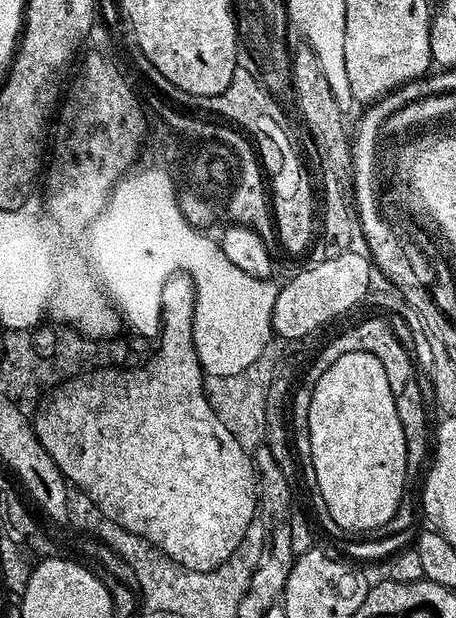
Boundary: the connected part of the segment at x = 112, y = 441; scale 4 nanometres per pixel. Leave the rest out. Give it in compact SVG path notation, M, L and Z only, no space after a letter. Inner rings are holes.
M183 271L170 275L170 279L166 279L166 287L162 287L162 315L160 316L162 328L158 338L160 346L153 351L152 358L145 365L138 366L137 369L99 367L100 369L94 370L93 373L84 371L79 376L65 381L51 394L53 397L45 403L44 410L34 417L34 428L42 447L46 447L46 451L52 456L54 463L60 468L65 478L84 491L110 520L117 521L126 531L133 532L134 535L147 537L171 562L179 563L185 569L194 572L208 572L218 568L239 547L244 537L249 536L248 528L252 525L252 516L258 513L258 474L253 466L253 458L249 450L241 447L238 439L230 435L226 423L218 419L214 407L210 407L208 394L204 392L206 374L200 366L192 334L195 314L196 284L194 279L189 273Z

